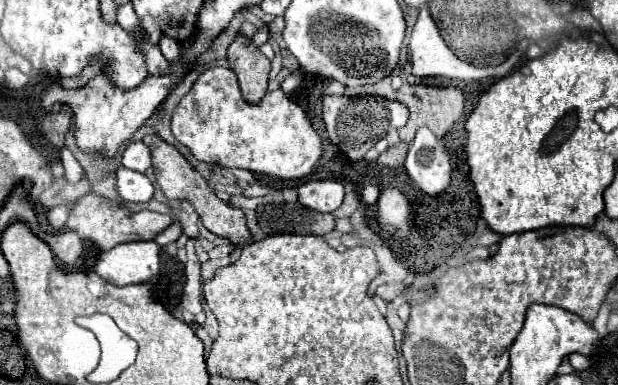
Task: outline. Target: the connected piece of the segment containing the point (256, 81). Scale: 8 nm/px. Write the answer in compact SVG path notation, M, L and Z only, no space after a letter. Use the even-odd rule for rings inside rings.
M236 35L228 47L228 63L230 69L238 75L244 99L248 103L258 103L266 93L270 61L260 53L252 39Z

